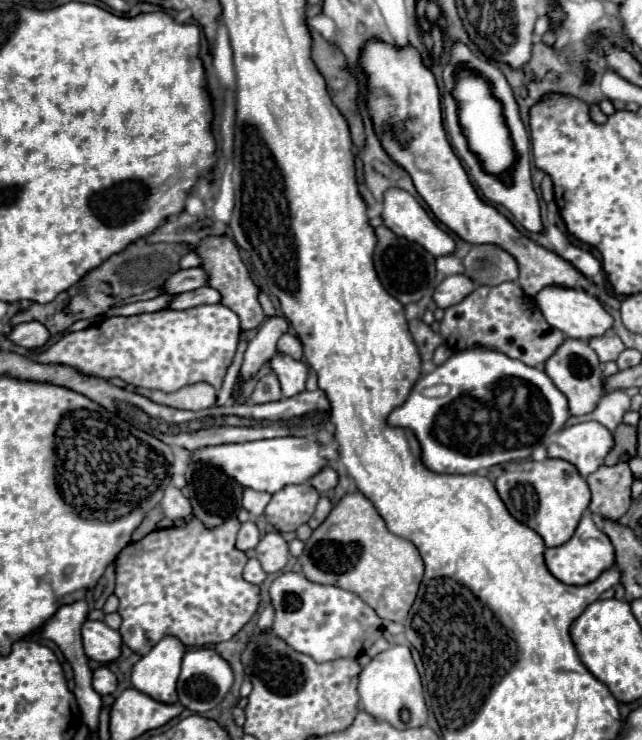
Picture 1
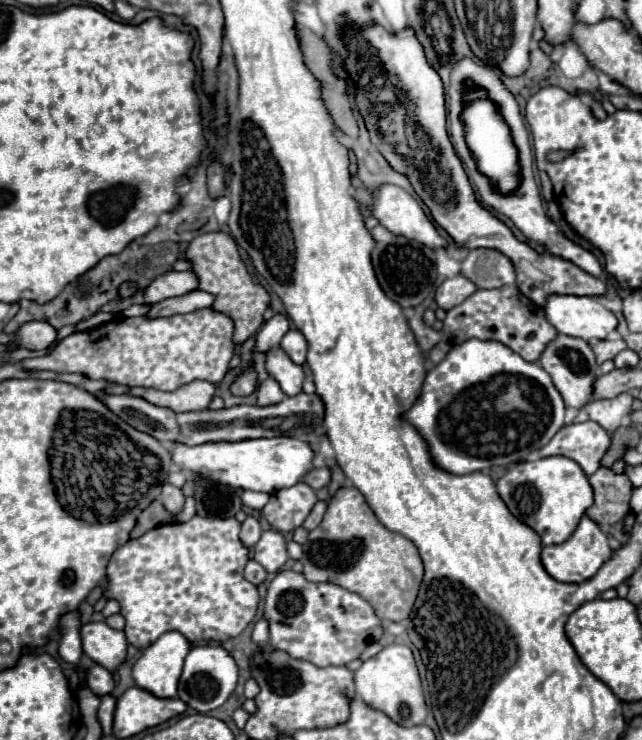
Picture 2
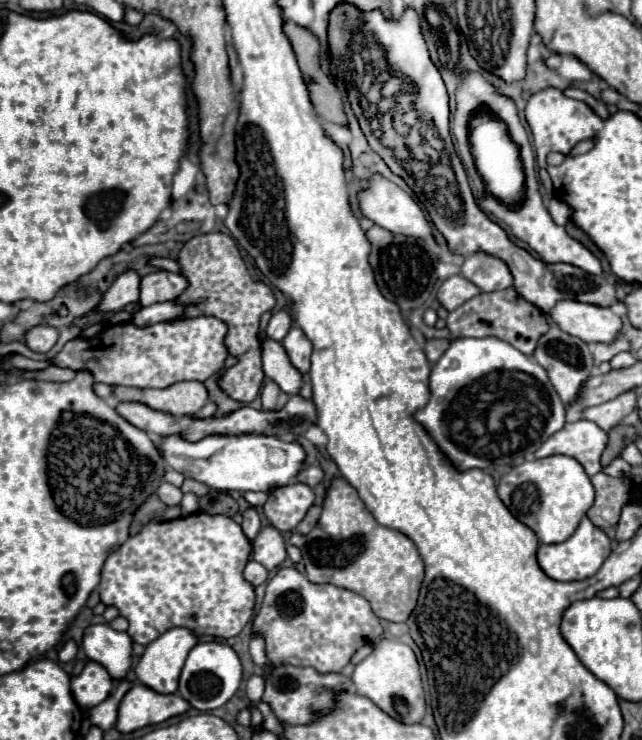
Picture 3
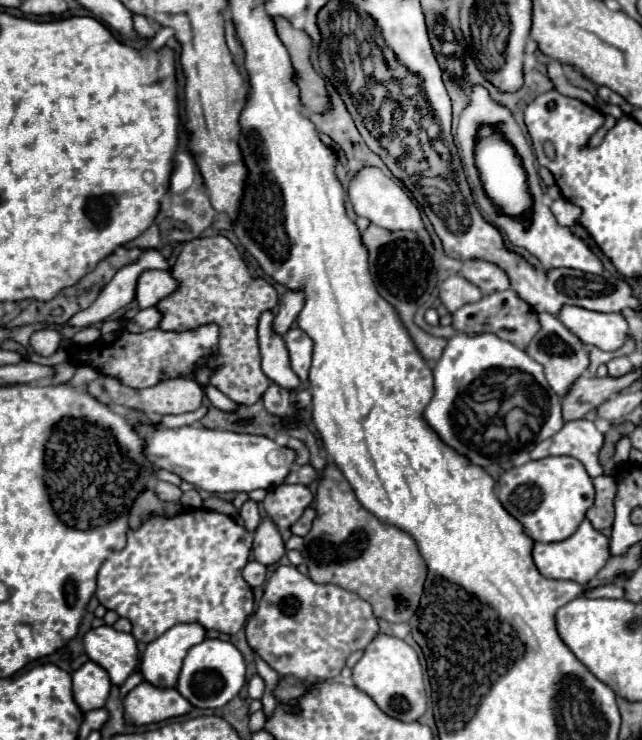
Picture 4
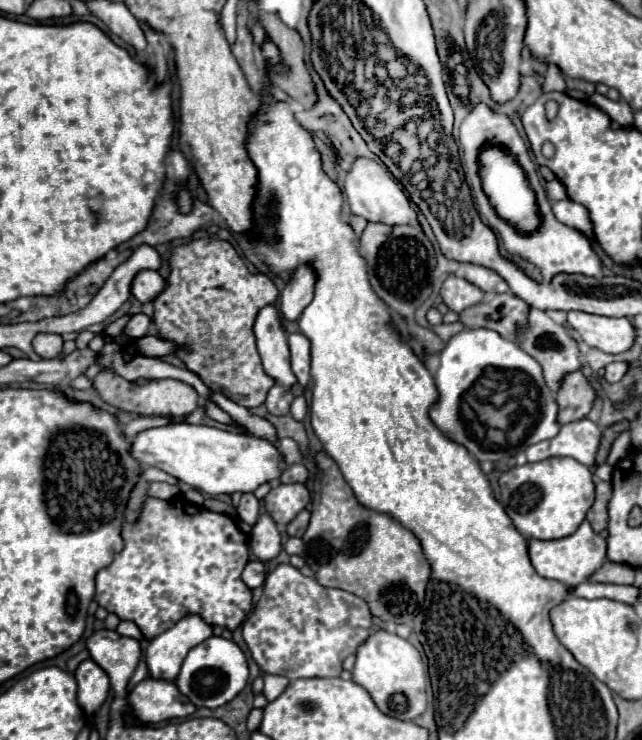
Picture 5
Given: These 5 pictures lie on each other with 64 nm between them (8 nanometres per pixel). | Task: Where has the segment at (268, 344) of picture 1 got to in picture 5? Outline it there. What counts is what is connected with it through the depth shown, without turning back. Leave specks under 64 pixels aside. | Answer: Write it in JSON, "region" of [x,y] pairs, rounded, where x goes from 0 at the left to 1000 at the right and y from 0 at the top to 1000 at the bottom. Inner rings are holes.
{"region":[[[470,357],[458,365],[458,370],[452,373],[452,378],[439,395],[436,419],[439,419],[442,430],[464,432],[470,427],[474,416],[489,403],[492,378],[495,378],[495,370],[483,357]]]}

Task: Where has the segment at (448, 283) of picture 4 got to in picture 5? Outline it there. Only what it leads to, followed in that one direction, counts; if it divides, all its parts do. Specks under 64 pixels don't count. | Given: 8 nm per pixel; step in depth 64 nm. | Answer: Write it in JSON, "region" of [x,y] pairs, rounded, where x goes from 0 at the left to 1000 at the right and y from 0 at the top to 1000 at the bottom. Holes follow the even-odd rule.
{"region":[[[698,373],[695,381],[688,384],[688,405],[695,408],[695,414],[707,422],[720,422],[732,414],[741,414],[748,408],[754,408],[757,397],[748,395],[748,389],[741,389],[738,384],[732,384],[723,376],[713,373]]]}

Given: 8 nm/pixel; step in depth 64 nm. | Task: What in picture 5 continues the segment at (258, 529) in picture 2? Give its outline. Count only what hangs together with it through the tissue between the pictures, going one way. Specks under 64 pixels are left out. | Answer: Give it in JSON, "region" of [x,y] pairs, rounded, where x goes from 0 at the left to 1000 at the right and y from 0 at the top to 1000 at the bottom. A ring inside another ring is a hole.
{"region":[[[383,665],[383,668],[377,668],[374,681],[368,684],[368,689],[371,689],[371,697],[383,708],[393,711],[402,703],[402,695],[405,695],[405,678],[402,678],[402,673],[393,665]]]}

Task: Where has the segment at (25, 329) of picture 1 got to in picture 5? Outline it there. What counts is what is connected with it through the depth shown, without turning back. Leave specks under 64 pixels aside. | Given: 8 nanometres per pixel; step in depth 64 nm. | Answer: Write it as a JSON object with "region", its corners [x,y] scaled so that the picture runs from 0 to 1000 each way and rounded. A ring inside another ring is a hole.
{"region":[[[59,451],[53,459],[50,459],[50,468],[53,468],[53,476],[62,481],[62,484],[87,484],[97,478],[97,454],[90,451]]]}

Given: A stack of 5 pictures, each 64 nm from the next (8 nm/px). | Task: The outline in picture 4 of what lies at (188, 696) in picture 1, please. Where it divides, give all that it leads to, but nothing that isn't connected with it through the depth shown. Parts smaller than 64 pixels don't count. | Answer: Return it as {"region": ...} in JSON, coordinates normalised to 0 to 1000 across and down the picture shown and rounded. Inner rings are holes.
{"region":[[[321,862],[318,868],[296,876],[280,905],[274,932],[305,957],[343,957],[358,949],[383,924],[383,895],[377,881],[352,865]]]}

